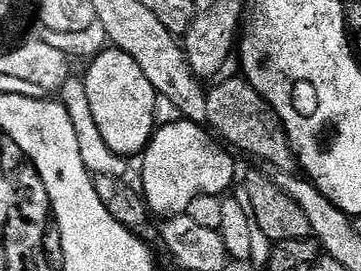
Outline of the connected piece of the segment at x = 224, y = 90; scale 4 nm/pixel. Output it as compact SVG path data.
M239 77L212 87L208 91L206 113L211 130L225 144L233 143L236 147L245 147L246 150L253 151L258 158L273 163L276 169L288 169L293 166L292 147L288 144L288 134L280 124L280 118L273 113L267 101L248 84L247 79Z

